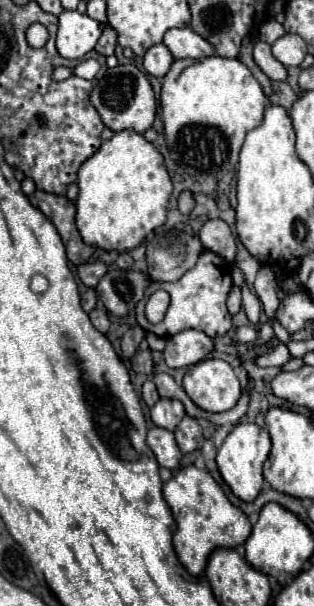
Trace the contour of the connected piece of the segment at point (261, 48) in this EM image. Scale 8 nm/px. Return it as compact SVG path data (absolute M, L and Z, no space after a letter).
M255 43L253 49L253 59L259 65L259 69L271 79L271 81L285 81L287 79L287 69L273 57L271 45L269 43Z

